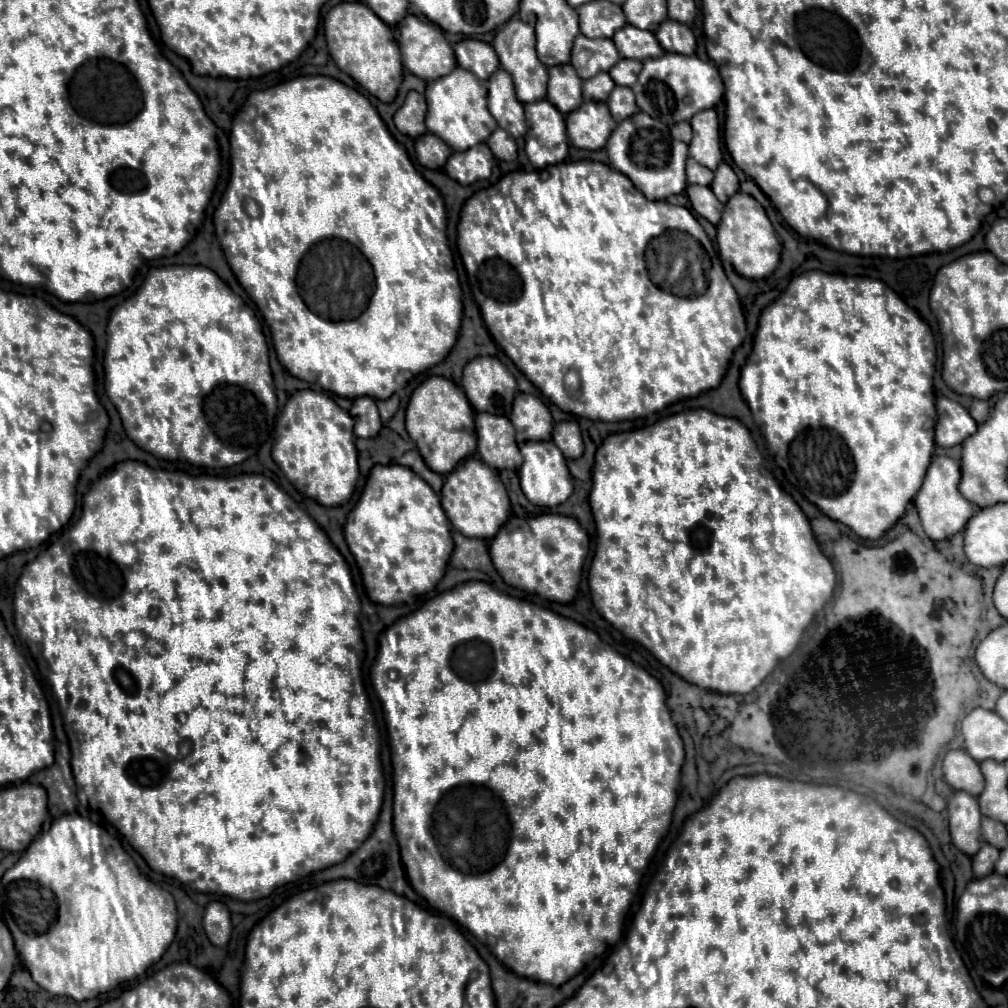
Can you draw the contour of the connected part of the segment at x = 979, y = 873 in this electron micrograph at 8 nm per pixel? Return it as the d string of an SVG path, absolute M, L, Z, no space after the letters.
M982 844L980 852L972 858L972 870L974 870L974 876L976 878L982 878L982 876L988 876L994 872L994 864L998 860L998 850L990 844Z

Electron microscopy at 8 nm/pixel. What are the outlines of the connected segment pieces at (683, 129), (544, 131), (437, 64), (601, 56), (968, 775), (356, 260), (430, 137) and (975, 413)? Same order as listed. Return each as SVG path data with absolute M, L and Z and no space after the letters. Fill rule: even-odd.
M676 124L676 128L672 128L672 138L680 140L684 144L690 144L690 140L692 140L690 124Z
M548 100L524 106L528 138L526 156L536 170L560 164L568 158L568 134L564 114Z
M406 16L394 30L396 42L402 52L402 64L418 78L422 80L434 80L440 76L446 76L456 68L456 56L450 46L450 42L444 38L444 32L432 24L426 24L418 20L416 16Z
M576 36L572 48L572 66L582 80L588 80L600 72L608 72L618 60L620 54L610 38Z
M950 750L942 762L944 780L954 788L968 792L972 796L980 796L984 790L984 776L980 772L980 764L968 756L966 750Z
M304 75L271 88L254 91L248 97L250 98L245 101L233 119L232 134L230 134L232 176L230 176L228 190L214 214L216 234L226 254L226 260L232 272L236 274L238 282L242 284L242 288L250 294L250 298L256 302L256 306L264 314L264 320L272 332L276 356L280 364L288 370L288 374L300 380L310 380L312 384L318 384L326 392L332 392L336 396L344 396L344 398L370 396L374 400L386 400L411 380L402 379L402 372L406 373L405 378L413 378L420 372L432 368L434 364L442 362L458 338L460 318L462 318L462 300L460 300L462 292L460 292L460 282L454 270L452 254L448 248L446 210L442 208L444 206L442 196L432 184L428 184L418 174L406 150L392 138L392 134L388 132L388 128L384 126L378 112L368 102L368 98L344 86L342 82L328 76ZM246 198L252 198L260 206L258 218L250 218L244 212Z
M426 132L416 140L416 160L430 170L442 170L450 154L450 146L444 144L444 140L440 140L436 134Z
M974 400L972 406L970 406L970 416L982 424L986 418L988 418L988 412L990 412L990 404L986 400Z

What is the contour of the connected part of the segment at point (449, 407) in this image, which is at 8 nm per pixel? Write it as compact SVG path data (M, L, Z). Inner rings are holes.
M432 376L414 390L406 408L406 430L426 466L442 476L452 472L476 452L474 408L468 404L468 400L464 400L464 392L460 392L454 382L442 376Z

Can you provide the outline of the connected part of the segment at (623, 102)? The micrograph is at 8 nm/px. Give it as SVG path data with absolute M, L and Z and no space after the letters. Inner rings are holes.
M616 86L616 88L612 90L612 96L608 98L606 104L608 104L608 108L610 108L610 112L612 112L612 116L614 116L616 122L626 120L628 116L632 116L632 114L638 112L630 88L620 88L620 86Z

